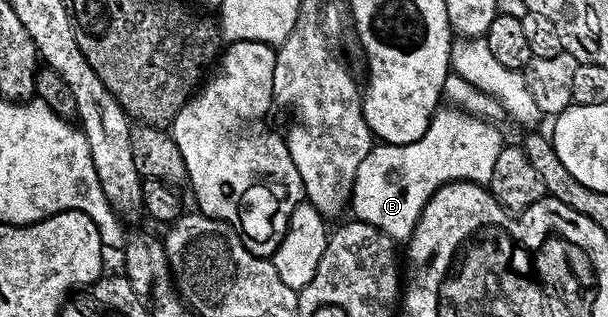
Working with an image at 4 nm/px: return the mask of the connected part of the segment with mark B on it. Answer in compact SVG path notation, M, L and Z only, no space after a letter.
M439 109L429 116L426 130L408 145L371 146L368 157L356 169L352 196L353 218L380 229L389 239L409 240L418 214L436 189L445 183L489 184L496 157L500 157L504 140L499 128L463 109Z

